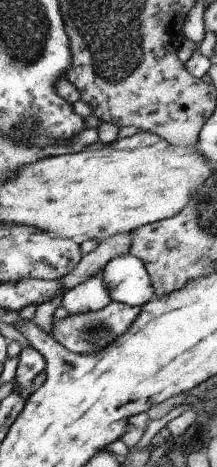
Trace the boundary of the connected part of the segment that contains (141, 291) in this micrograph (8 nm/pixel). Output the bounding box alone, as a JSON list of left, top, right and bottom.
[100,253,154,307]

